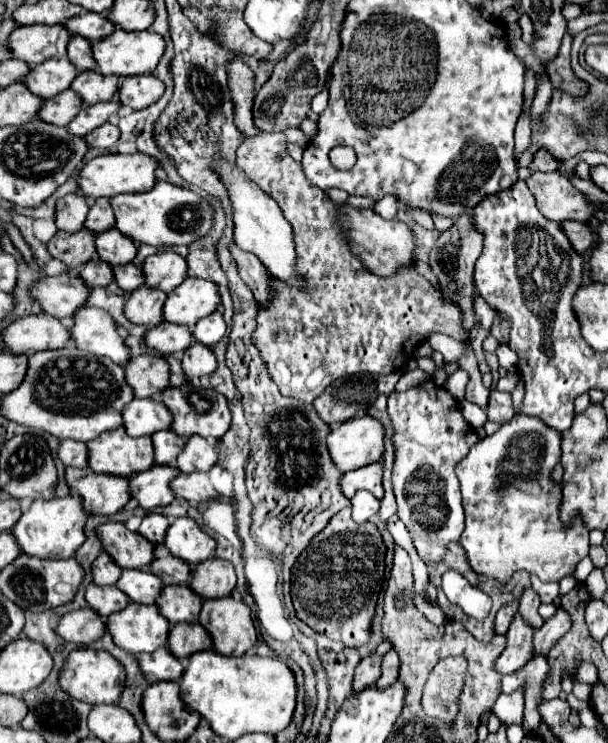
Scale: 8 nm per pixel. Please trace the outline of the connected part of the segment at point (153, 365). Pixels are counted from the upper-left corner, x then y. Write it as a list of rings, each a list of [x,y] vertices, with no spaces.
[[[138,355],[126,365],[128,385],[136,397],[154,397],[170,387],[170,365],[160,355]]]

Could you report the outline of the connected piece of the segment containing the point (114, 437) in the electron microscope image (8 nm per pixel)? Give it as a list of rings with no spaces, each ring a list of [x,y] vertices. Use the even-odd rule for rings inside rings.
[[[126,429],[102,433],[96,441],[88,443],[90,469],[96,473],[132,477],[150,469],[154,461],[154,447],[150,437],[128,437]]]

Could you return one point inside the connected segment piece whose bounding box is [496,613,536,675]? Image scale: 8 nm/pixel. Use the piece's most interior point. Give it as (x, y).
(519, 648)

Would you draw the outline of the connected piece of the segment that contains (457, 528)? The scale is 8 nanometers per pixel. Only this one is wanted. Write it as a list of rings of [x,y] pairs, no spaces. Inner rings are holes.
[[[424,381],[404,393],[390,393],[388,413],[396,427],[392,483],[398,517],[404,521],[420,559],[432,565],[444,559],[448,545],[460,541],[464,531],[464,509],[454,467],[480,437],[464,421],[458,401],[434,381]]]

